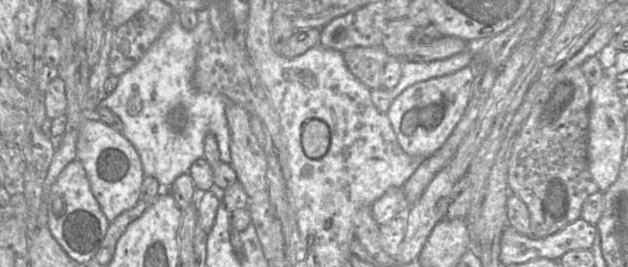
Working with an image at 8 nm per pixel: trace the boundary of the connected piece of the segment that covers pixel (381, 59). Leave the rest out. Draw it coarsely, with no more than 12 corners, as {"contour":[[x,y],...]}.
{"contour":[[382,47],[343,52],[350,72],[378,89],[392,58]]}

